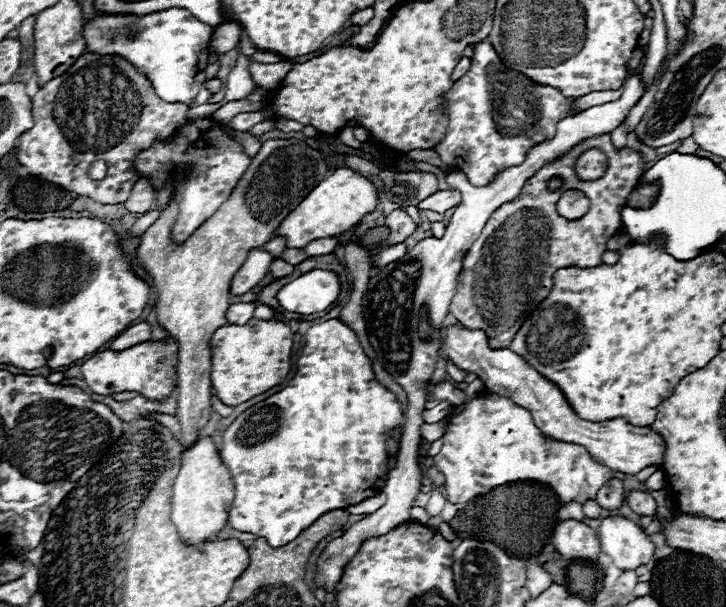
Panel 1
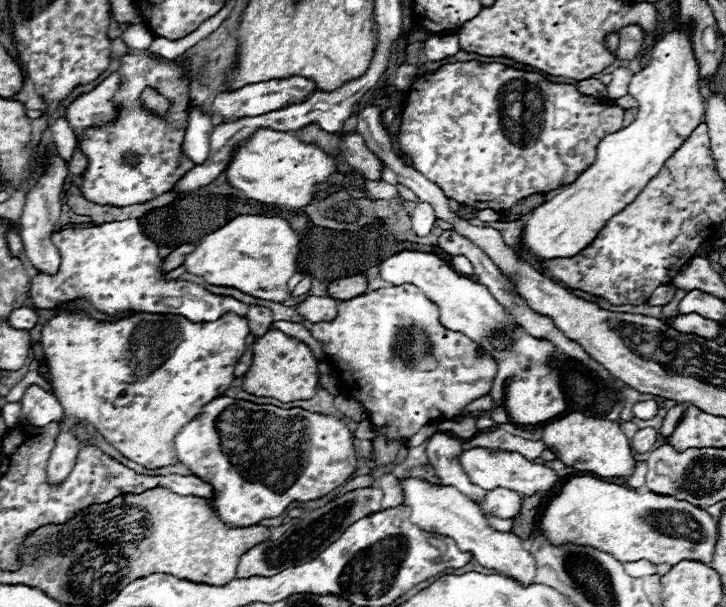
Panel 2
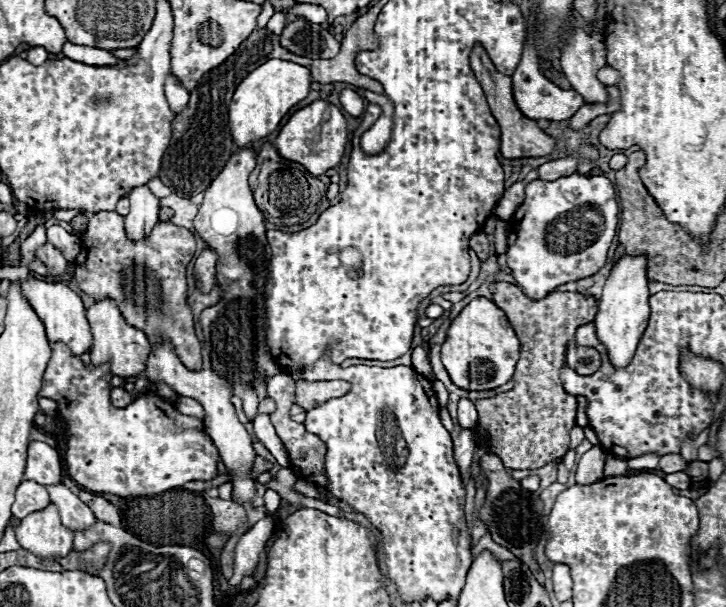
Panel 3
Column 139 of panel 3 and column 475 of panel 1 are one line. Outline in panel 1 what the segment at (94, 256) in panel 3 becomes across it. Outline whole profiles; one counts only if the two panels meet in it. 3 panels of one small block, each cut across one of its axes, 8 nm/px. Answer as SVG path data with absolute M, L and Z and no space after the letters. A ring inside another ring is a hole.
M610 134L586 138L562 158L542 166L526 182L518 198L502 204L490 216L490 224L486 222L478 240L466 252L448 312L470 330L484 330L492 348L508 348L528 314L550 294L558 268L600 266L608 240L622 228L622 208L650 208L656 202L660 184L640 184L646 170L642 154L630 148L616 150ZM588 148L600 148L608 156L606 174L594 182L582 182L574 170L578 154ZM552 176L564 180L562 190L554 194L546 188L546 180ZM564 190L582 190L590 198L586 216L566 220L556 212L556 202Z

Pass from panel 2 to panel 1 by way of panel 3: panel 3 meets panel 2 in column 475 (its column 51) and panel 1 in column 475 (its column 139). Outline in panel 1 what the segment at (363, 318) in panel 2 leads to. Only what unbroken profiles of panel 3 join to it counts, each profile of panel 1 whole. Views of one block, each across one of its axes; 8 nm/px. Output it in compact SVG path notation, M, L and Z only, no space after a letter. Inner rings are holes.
M490 394L474 398L464 412L448 420L442 450L432 458L444 474L444 492L452 504L466 504L478 494L514 480L540 480L554 488L562 502L594 500L596 492L612 480L612 470L590 460L580 446L546 438L526 408L514 406L510 398Z

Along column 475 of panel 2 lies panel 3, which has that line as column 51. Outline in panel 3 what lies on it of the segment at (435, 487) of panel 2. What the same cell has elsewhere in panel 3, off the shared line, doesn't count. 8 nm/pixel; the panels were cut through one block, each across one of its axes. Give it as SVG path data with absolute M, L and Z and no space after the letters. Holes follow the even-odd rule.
M50 504L36 514L28 514L28 518L16 526L16 538L20 546L32 554L54 560L56 556L70 554L74 532L60 522L56 506Z

